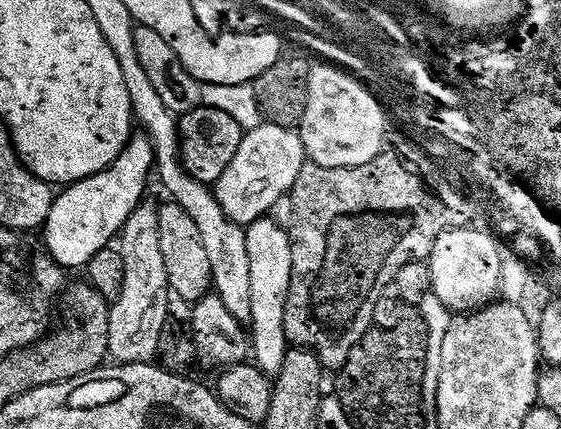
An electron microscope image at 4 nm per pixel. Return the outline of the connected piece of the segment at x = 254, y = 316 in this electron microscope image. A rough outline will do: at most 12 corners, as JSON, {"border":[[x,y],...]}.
{"border":[[273,218],[245,228],[251,356],[271,378],[291,348],[283,318],[294,241]]}

